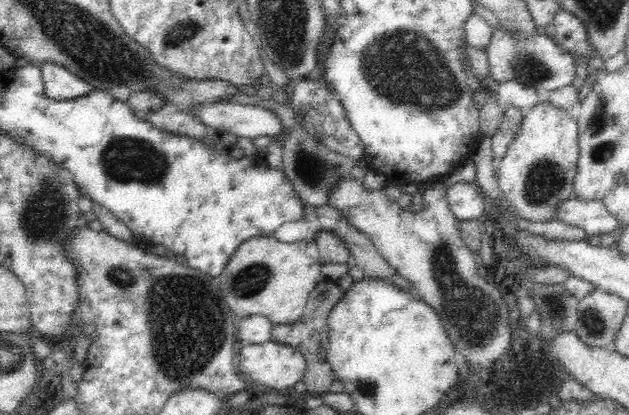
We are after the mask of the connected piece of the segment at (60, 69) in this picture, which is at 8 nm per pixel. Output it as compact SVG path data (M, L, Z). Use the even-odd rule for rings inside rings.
M27 57L17 58L16 66L34 64L40 68L45 94L50 99L68 100L76 99L92 91L92 86L72 73L67 67L50 61L32 61Z

